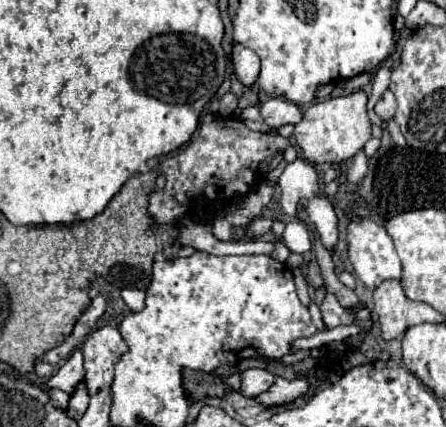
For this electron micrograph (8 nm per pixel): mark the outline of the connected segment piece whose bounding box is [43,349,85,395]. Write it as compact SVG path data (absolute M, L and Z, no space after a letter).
M75 349L73 355L65 361L65 365L55 371L47 383L43 383L45 387L51 387L51 389L61 389L69 395L73 395L75 387L85 379L85 369L83 369L83 355L81 355L81 349Z

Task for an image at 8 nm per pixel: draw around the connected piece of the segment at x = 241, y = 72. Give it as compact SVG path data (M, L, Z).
M239 43L233 45L233 51L231 51L231 57L233 57L233 67L235 67L235 75L237 79L245 85L245 87L251 87L257 77L259 77L259 57L253 49L247 49Z

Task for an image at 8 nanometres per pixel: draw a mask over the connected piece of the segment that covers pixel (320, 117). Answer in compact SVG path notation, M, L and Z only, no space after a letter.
M359 89L351 95L311 105L303 113L303 119L295 125L293 137L309 163L343 163L353 159L353 155L361 151L363 145L371 139L371 121L367 117L365 91Z

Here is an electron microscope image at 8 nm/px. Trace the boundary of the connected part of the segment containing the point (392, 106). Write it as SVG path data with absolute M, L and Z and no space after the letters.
M387 89L385 93L383 93L383 97L377 101L377 105L375 105L375 113L383 119L383 121L389 121L389 119L393 119L393 115L395 115L395 109L397 109L397 101L395 101L395 95Z

